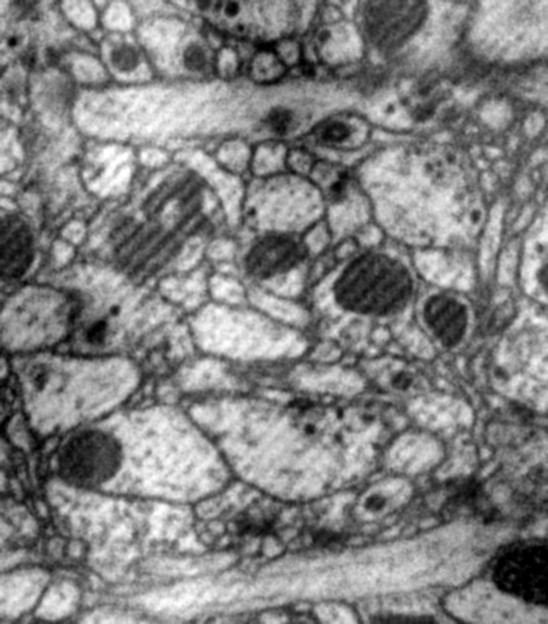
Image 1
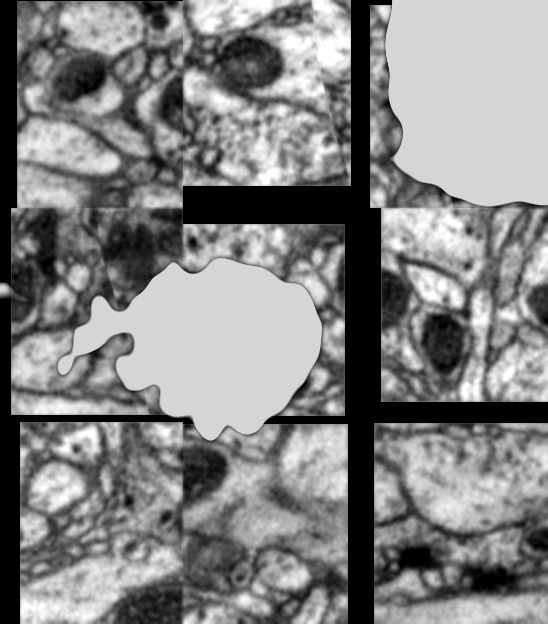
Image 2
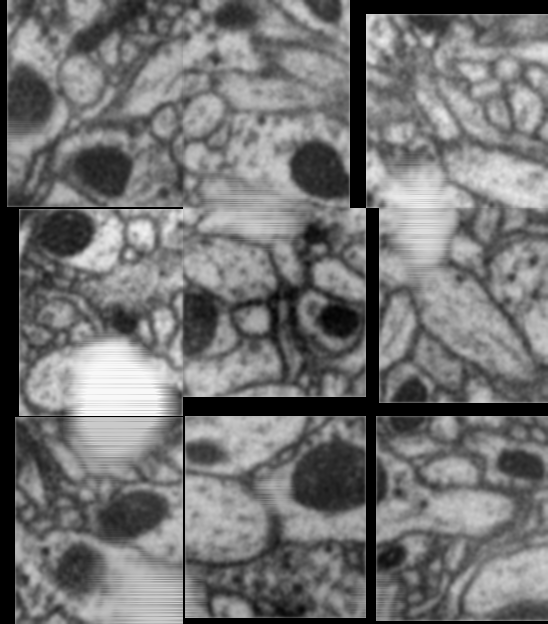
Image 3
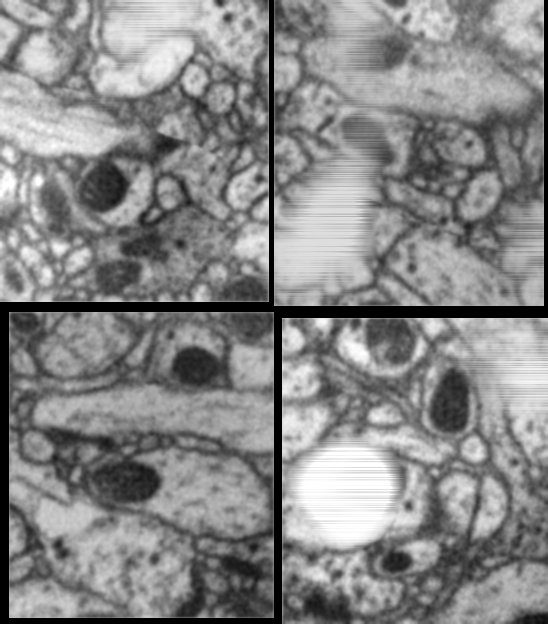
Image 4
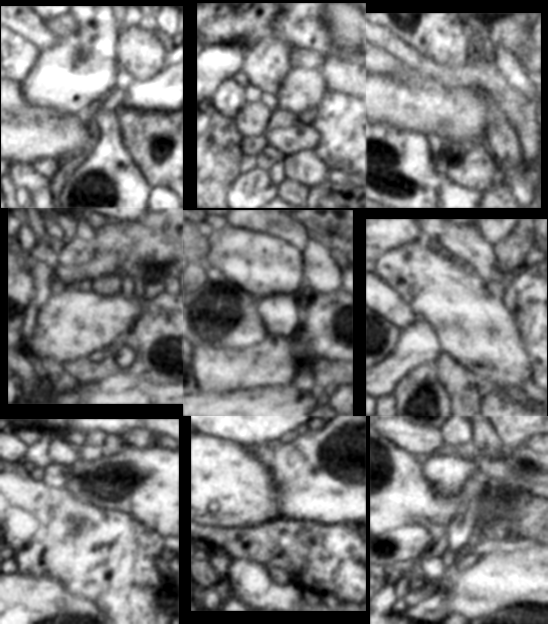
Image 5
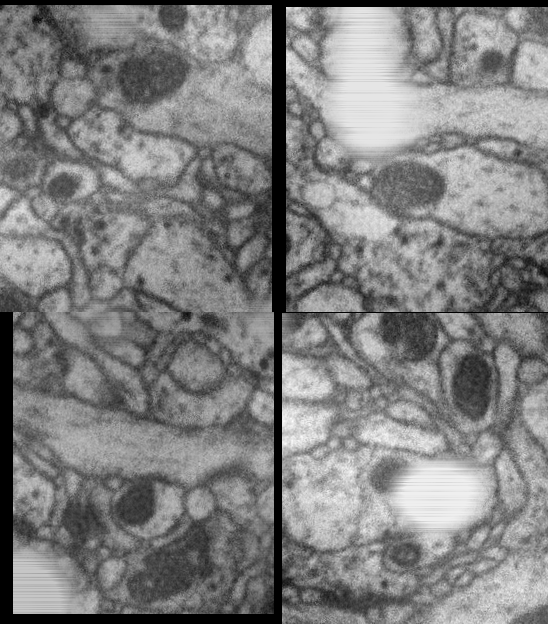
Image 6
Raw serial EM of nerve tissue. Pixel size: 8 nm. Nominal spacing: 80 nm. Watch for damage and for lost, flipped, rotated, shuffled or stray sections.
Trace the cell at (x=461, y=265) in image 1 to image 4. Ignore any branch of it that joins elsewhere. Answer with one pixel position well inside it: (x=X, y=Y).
(x=435, y=327)

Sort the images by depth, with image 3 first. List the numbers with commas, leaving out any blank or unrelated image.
3, 5, 4, 6, 2, 1

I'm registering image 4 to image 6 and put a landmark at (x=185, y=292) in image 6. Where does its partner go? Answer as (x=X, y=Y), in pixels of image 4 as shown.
(x=441, y=284)

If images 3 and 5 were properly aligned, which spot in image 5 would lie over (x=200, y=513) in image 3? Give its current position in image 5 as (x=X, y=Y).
(x=223, y=477)

